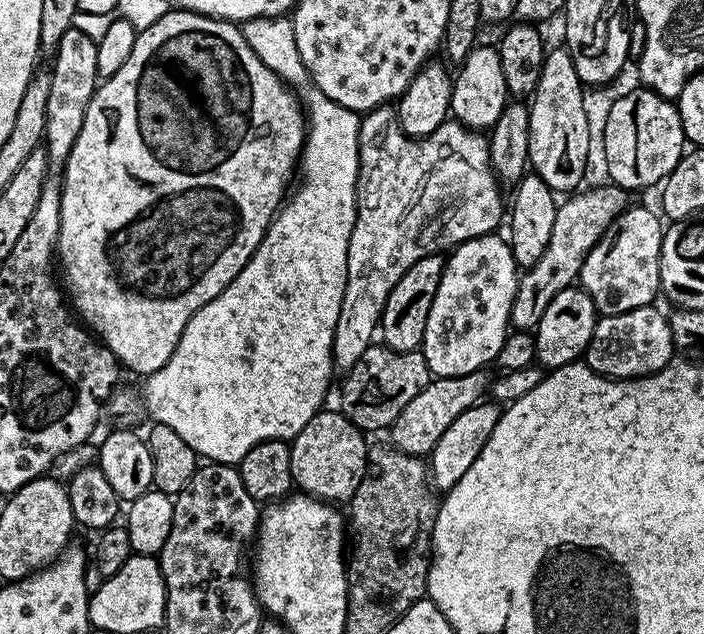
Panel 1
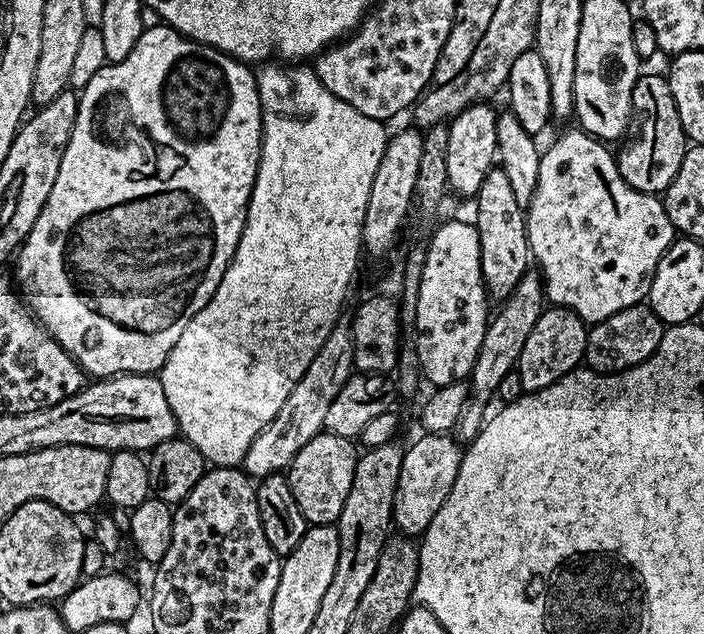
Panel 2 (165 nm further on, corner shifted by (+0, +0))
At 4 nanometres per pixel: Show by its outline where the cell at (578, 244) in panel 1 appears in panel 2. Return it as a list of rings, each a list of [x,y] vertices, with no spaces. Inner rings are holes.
[[[528,270],[518,282],[518,286],[514,286],[514,290],[499,307],[500,309],[497,312],[495,309],[494,315],[491,317],[488,333],[482,338],[478,358],[472,367],[470,388],[474,395],[462,410],[460,421],[455,427],[459,439],[464,442],[472,441],[480,432],[486,420],[484,407],[487,406],[488,399],[499,393],[502,378],[506,378],[506,374],[513,372],[519,365],[522,346],[526,346],[526,338],[530,338],[530,330],[534,330],[534,325],[538,323],[538,318],[544,312],[546,297],[544,282],[539,271]]]

